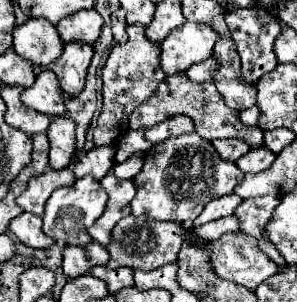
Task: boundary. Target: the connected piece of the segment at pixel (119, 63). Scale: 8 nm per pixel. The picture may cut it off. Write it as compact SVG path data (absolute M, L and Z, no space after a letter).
M127 25L127 43L113 45L107 63L101 69L103 79L103 109L99 115L99 123L95 129L95 145L113 145L117 135L123 135L129 129L129 115L133 109L149 99L161 79L165 79L165 73L159 65L159 45L149 41L145 37L143 25Z

